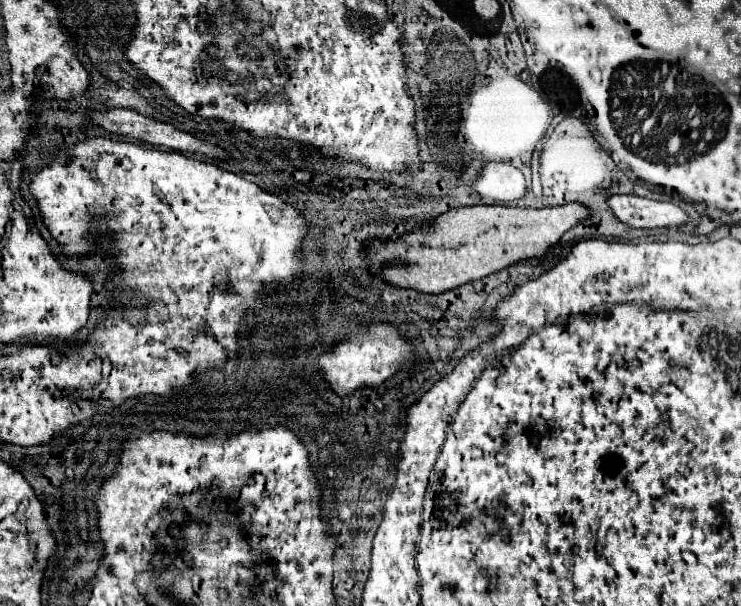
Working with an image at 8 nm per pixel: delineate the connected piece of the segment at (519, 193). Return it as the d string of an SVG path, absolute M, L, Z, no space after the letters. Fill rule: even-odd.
M487 163L475 183L475 189L483 197L495 201L517 201L527 193L523 173L507 163Z

